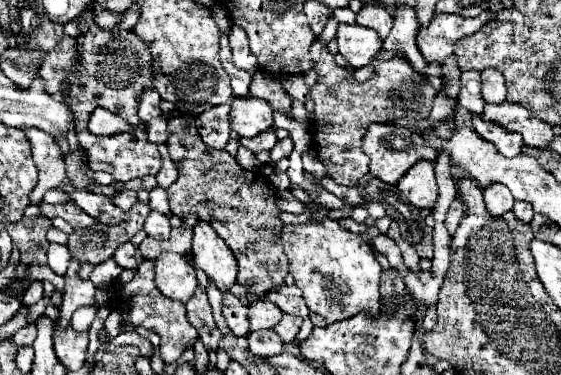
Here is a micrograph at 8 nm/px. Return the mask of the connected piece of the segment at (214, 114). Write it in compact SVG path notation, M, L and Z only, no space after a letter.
M233 96L228 104L214 106L206 112L196 116L195 126L202 142L210 148L222 150L226 142L230 140L230 121L229 113L231 110L232 100L237 97Z

